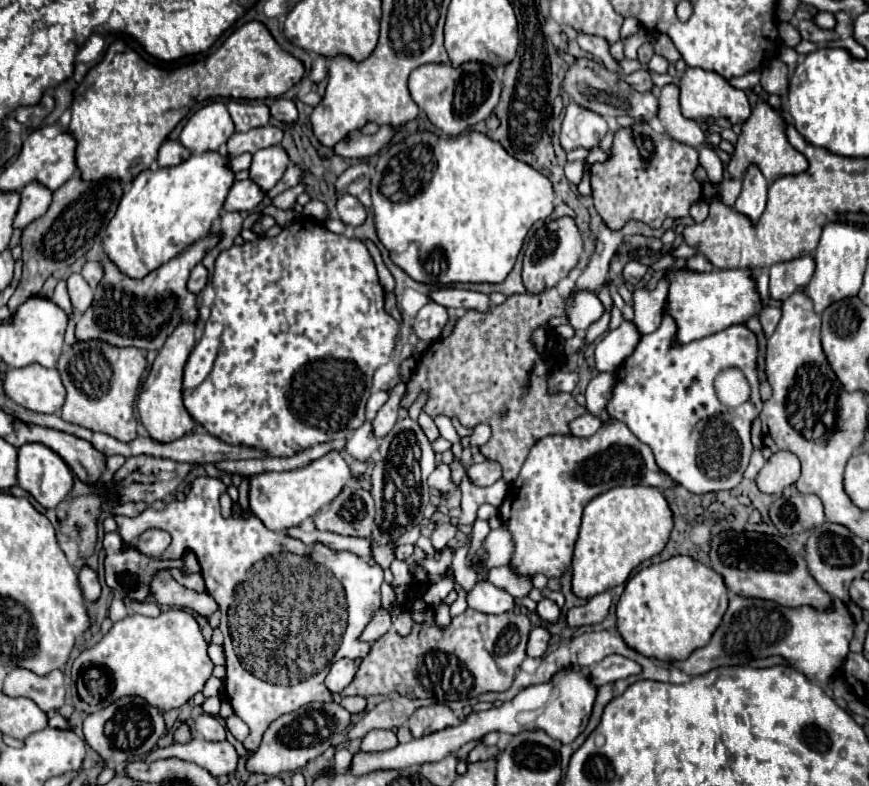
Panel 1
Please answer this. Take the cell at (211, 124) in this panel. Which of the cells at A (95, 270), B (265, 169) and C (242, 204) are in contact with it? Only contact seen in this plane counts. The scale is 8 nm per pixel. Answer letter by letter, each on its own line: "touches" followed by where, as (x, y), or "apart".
A: apart
B: apart
C: apart

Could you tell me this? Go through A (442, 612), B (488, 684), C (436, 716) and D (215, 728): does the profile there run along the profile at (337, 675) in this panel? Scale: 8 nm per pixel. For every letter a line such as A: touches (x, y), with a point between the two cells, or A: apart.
A: apart
B: touches (350, 681)
C: apart
D: apart

